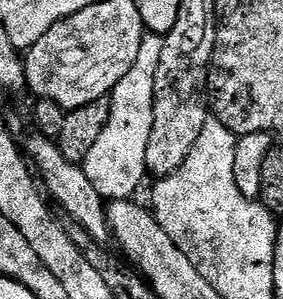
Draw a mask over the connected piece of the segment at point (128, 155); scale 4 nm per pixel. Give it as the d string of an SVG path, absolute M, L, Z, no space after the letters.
M148 33L142 39L138 59L134 67L122 75L122 79L110 94L112 110L108 122L95 134L96 142L90 147L90 155L83 161L84 174L102 195L105 202L127 201L135 198L144 177L149 176L146 167L146 146L150 143L150 131L154 127L154 75L158 75L158 59L162 59L163 36Z

